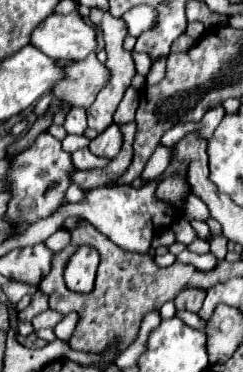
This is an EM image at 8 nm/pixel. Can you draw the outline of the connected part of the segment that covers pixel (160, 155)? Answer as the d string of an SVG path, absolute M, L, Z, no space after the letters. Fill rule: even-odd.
M158 147L152 153L152 157L148 159L148 163L146 163L146 167L144 167L144 171L142 171L140 177L144 181L152 181L152 179L160 177L162 171L166 169L166 165L168 165L168 159L170 159L170 149L168 147Z

